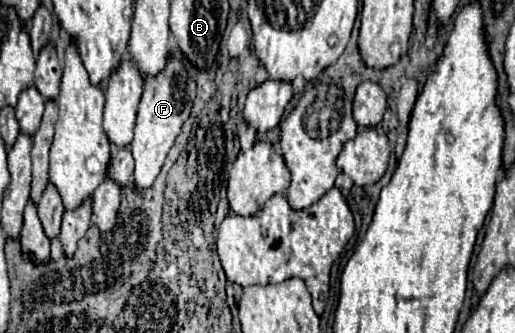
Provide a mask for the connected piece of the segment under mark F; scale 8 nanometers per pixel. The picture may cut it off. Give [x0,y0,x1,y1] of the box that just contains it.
[132,58,196,192]

